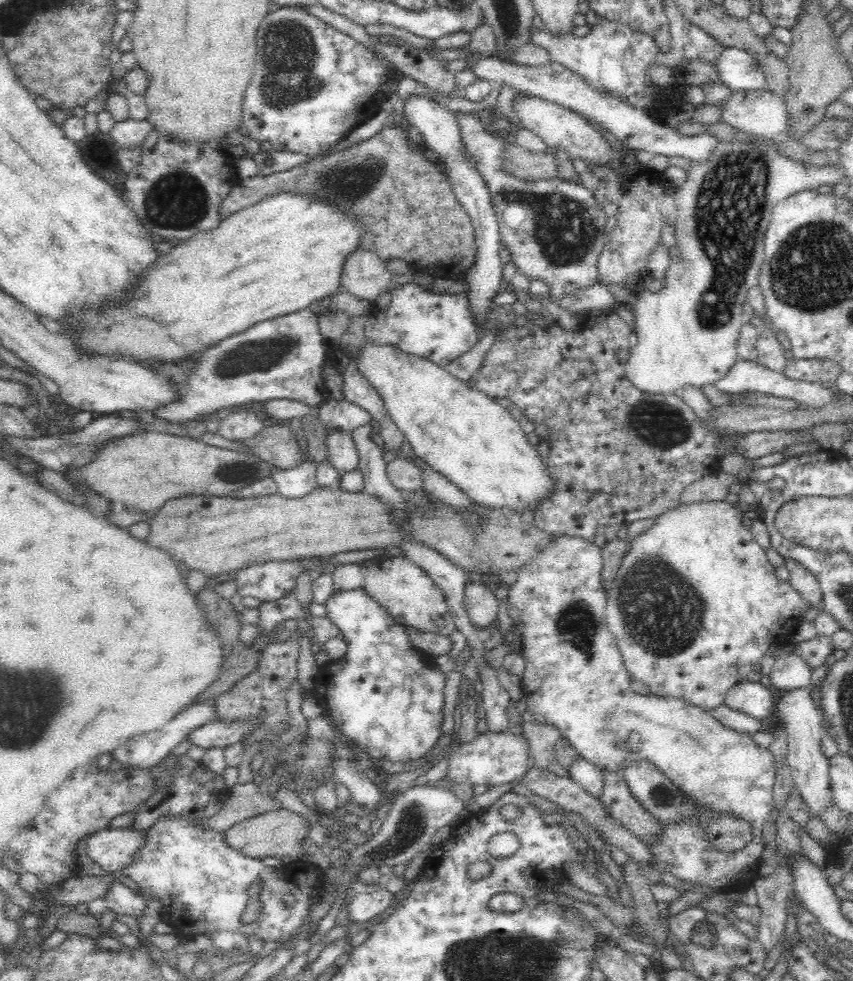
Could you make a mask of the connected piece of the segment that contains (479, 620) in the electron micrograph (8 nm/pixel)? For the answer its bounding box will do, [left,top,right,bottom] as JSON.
[463,580,499,630]

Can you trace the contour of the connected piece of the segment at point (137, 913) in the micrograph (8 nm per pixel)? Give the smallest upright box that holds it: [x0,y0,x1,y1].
[104,882,146,917]

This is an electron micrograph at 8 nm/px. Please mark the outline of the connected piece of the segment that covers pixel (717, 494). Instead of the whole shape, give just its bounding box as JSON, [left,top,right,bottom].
[679,469,751,505]

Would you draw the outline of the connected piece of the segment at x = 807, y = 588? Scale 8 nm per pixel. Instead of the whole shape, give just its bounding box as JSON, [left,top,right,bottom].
[784,558,823,607]

